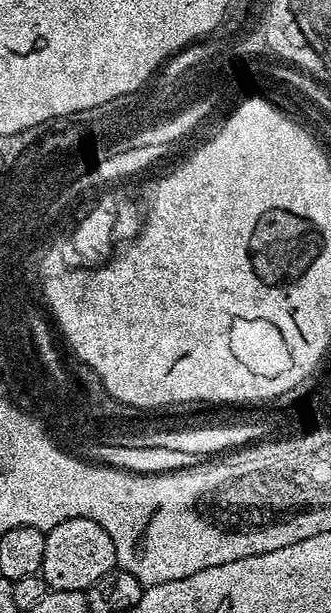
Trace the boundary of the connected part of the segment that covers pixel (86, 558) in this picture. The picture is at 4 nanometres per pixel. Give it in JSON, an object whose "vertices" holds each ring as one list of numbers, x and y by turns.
{"vertices":[[70,518,51,528,46,533,44,541,46,542,46,551,42,554,42,566,39,575,43,576,49,589,53,592,87,593,88,588,94,586,94,582,98,582,98,578,102,578,102,574,106,574,117,567,116,551,114,550,114,542,110,542,110,534,106,534,106,530,102,530,102,526,98,526,98,522,93,520]]}

